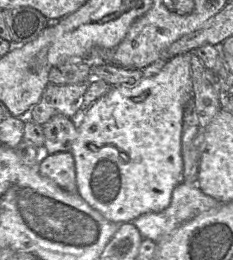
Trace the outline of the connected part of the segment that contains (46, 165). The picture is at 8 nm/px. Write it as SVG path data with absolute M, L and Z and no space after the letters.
M71 152L41 156L38 169L42 176L51 179L62 189L77 192L75 160Z

